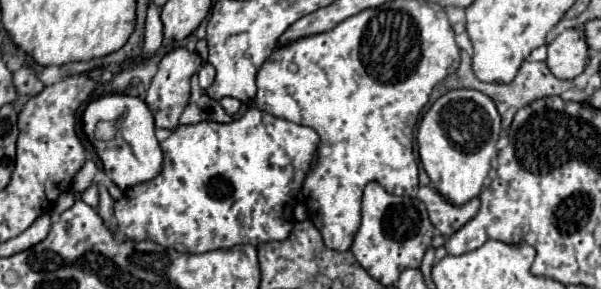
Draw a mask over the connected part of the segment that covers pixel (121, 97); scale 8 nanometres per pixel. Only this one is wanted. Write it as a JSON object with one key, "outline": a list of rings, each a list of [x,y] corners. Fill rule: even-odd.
{"outline":[[[104,94],[96,100],[90,100],[84,114],[82,114],[82,128],[88,138],[94,136],[94,126],[98,120],[116,120],[118,122],[118,134],[110,142],[92,142],[96,148],[96,154],[104,166],[106,176],[120,188],[132,188],[140,182],[148,182],[162,170],[162,150],[160,142],[154,134],[154,118],[148,104],[138,96],[126,96],[126,94]]]}

